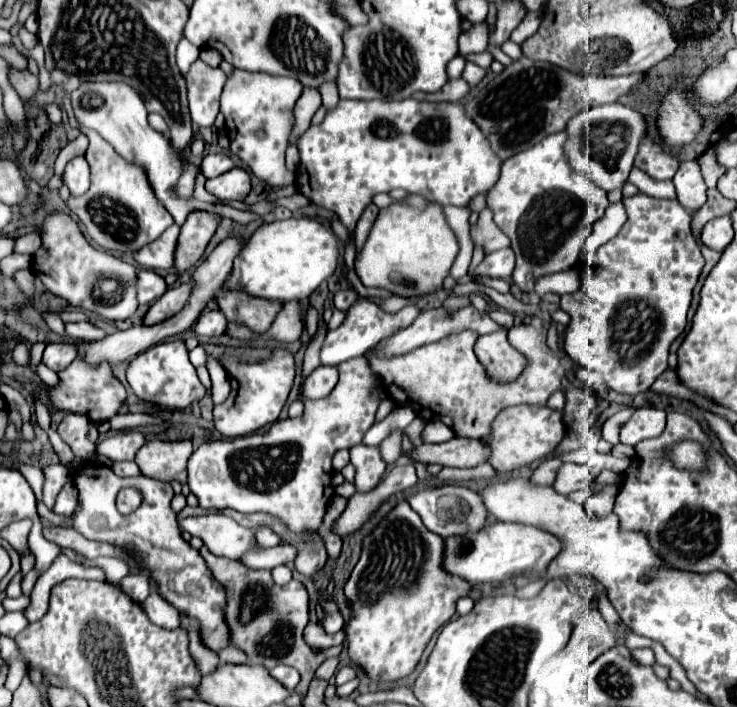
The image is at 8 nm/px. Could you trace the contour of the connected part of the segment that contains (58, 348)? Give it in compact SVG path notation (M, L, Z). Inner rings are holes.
M58 342L58 344L48 344L42 356L42 362L52 368L54 372L64 370L74 358L76 358L76 348L70 342Z

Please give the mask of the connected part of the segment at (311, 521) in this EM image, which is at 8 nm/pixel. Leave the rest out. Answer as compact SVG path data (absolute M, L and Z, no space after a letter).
M354 358L354 360L348 360L344 364L340 364L340 370L342 370L342 376L340 376L340 382L336 384L336 388L326 396L326 398L320 398L320 400L308 400L306 396L302 398L300 394L300 400L304 402L304 414L298 416L298 418L292 418L292 420L284 420L284 422L274 422L264 434L248 434L248 436L240 436L240 438L222 438L222 440L210 440L210 442L204 442L200 444L194 454L190 456L188 460L188 486L192 490L192 494L196 494L198 502L200 502L200 508L216 508L216 510L222 510L222 508L234 508L238 512L268 512L272 516L278 516L282 522L286 522L290 526L290 530L294 532L302 532L302 530L318 530L320 522L322 522L322 516L334 496L334 486L332 486L332 476L334 476L334 468L332 468L332 456L336 454L336 450L340 448L352 448L354 444L362 442L366 430L374 424L374 418L376 418L376 410L380 406L380 400L382 400L382 388L380 388L380 382L378 378L372 374L372 370L368 368L368 362L364 358Z

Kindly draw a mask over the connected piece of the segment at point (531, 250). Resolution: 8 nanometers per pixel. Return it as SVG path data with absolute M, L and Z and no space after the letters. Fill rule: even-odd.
M556 132L540 140L540 144L510 156L502 162L500 180L488 192L494 222L512 240L516 254L512 282L522 292L532 294L540 276L570 270L580 260L582 246L594 222L604 216L610 204L602 188L570 168L564 152L566 142L568 134Z

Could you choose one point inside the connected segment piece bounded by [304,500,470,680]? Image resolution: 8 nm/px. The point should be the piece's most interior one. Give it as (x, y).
(400, 596)

